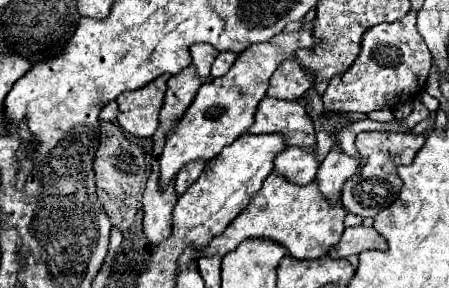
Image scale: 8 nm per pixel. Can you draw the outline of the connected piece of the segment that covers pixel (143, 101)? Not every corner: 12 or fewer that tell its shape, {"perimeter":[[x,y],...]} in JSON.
{"perimeter":[[168,74],[116,98],[118,124],[138,138],[156,132]]}

